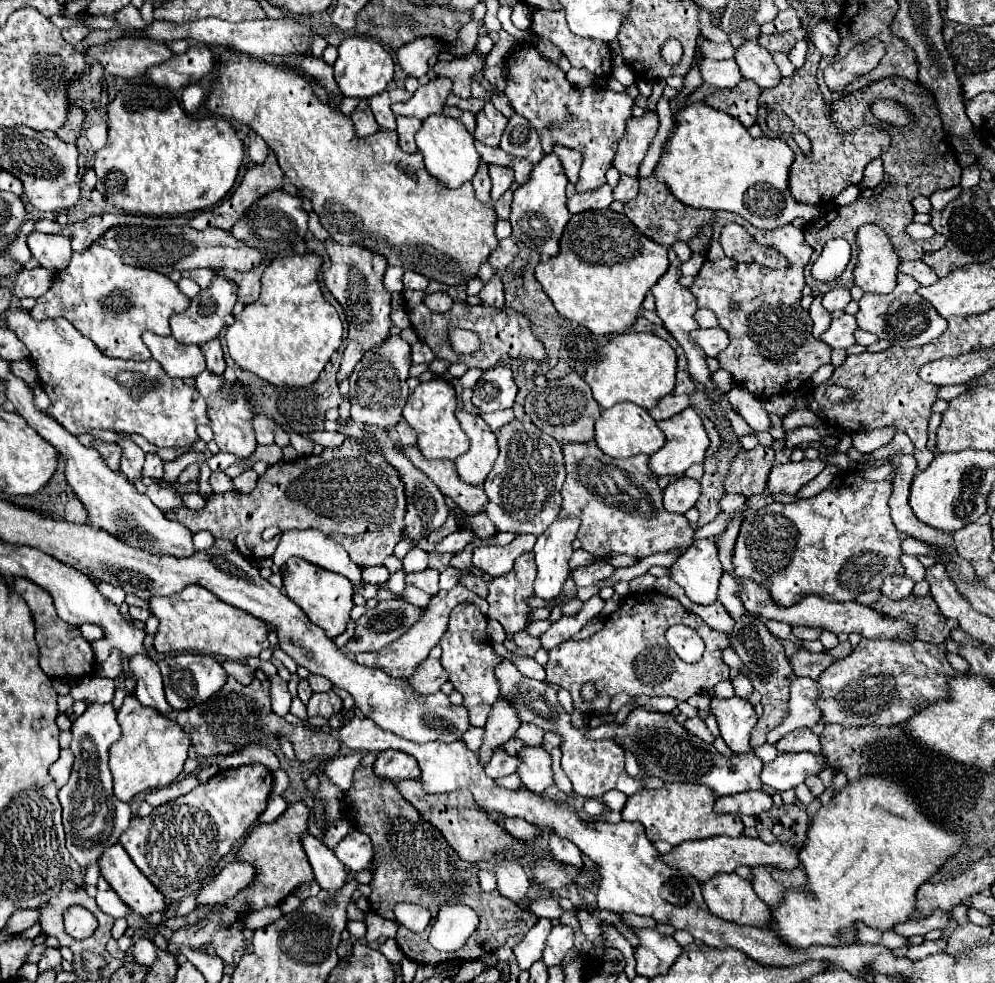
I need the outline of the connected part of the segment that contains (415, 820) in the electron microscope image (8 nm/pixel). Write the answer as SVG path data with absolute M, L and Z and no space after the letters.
M367 766L367 768L357 768L355 770L355 780L353 780L353 788L349 792L345 792L343 796L345 800L345 812L349 818L355 818L355 822L359 824L357 828L361 828L363 832L367 832L367 836L371 838L373 842L373 850L375 850L375 860L377 860L377 868L373 870L373 880L371 880L371 888L373 888L373 894L369 898L371 902L371 908L381 914L383 918L389 918L389 920L395 920L395 914L393 914L393 908L401 902L413 902L413 904L421 904L425 908L429 908L433 914L439 910L439 904L441 902L461 902L461 904L467 904L471 906L477 916L479 916L479 926L477 930L473 932L473 936L465 942L463 948L457 950L457 954L453 952L439 952L435 950L431 944L429 944L429 930L421 932L421 934L415 934L411 930L407 930L405 926L399 926L399 932L397 932L397 942L399 942L399 948L403 950L403 954L407 958L411 958L413 962L421 962L421 964L441 964L445 960L455 960L455 958L461 958L461 960L477 960L481 958L483 954L489 954L493 952L495 948L503 946L505 940L509 936L515 936L515 934L527 934L535 922L537 922L537 916L531 914L529 910L523 910L519 904L515 904L513 900L505 900L505 896L501 896L497 890L495 892L483 892L479 888L479 882L477 882L477 876L473 872L473 866L459 860L459 856L455 854L455 850L443 840L441 832L437 828L433 828L427 820L421 820L421 814L401 796L401 792L397 790L397 786L393 782L383 782L375 776L373 768Z

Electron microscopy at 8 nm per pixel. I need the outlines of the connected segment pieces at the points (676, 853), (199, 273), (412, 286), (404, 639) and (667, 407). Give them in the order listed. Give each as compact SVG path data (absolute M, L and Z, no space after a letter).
M713 836L713 838L705 838L705 840L695 840L695 842L681 842L681 844L673 846L671 852L661 854L659 860L675 870L687 872L689 876L697 878L699 882L705 882L721 872L727 872L727 874L735 872L737 866L755 868L755 866L765 864L765 866L777 866L777 868L795 868L795 866L799 866L797 852L799 852L799 848L787 848L787 844L765 844L759 838Z
M185 270L185 272L181 272L183 276L187 276L187 278L191 278L191 280L195 280L201 288L207 288L207 284L211 282L211 278L213 278L213 272L211 270Z
M405 272L403 274L403 286L405 286L405 290L427 290L429 280L425 276L421 276L421 274Z
M455 586L451 590L443 590L443 594L437 594L429 600L429 604L423 608L423 614L421 618L405 632L401 634L397 640L393 640L389 646L385 646L383 650L379 652L367 652L367 654L357 654L357 662L363 664L363 666L371 666L371 668L381 668L385 674L393 676L393 678L409 678L415 668L419 666L419 662L423 662L431 648L439 644L441 636L445 634L447 630L447 624L449 624L449 612L455 608L455 604L461 604L461 602L473 602L473 598L479 600L479 596L463 586Z
M669 394L669 396L665 396L653 410L649 410L649 414L659 422L659 420L667 420L667 418L679 414L679 412L685 410L687 406L689 406L689 398L687 398L687 396Z

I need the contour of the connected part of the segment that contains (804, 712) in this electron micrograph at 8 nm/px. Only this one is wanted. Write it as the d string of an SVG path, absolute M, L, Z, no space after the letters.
M807 676L797 678L791 684L791 694L789 694L789 716L783 720L777 728L773 728L767 736L769 744L775 744L781 740L785 734L797 730L797 728L811 728L823 720L823 714L817 706L817 698L821 694L819 682Z

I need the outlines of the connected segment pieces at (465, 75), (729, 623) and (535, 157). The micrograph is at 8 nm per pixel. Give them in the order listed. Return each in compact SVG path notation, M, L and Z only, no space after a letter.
M471 52L459 58L453 58L449 62L437 62L433 66L437 76L447 76L453 82L453 92L459 98L469 98L471 96L471 82L479 76L485 64L485 56L481 52Z
M683 596L683 608L699 614L703 618L703 622L707 626L711 626L713 630L719 630L719 632L725 632L729 634L735 620L729 616L729 612L725 610L725 606L721 602L715 602L715 604L709 604L709 606L701 606L701 604L693 604L687 596Z
M513 114L509 118L509 124L501 136L501 144L499 144L509 156L519 156L519 158L527 158L531 164L537 164L545 152L539 144L539 136L535 132L535 128L531 128L531 124L519 116Z

